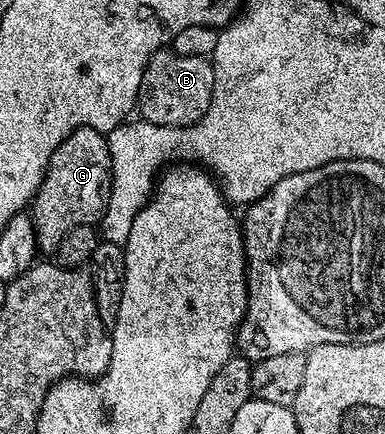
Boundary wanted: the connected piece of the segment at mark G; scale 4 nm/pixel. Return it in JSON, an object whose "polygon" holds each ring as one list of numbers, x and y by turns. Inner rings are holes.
{"polygon":[[79,128,71,132,50,154,50,162,44,171,30,205,30,222,36,231,36,247,41,253,53,253,62,238,74,230,74,226,95,225,108,206,108,191,112,189,112,163,107,135,100,128]]}

